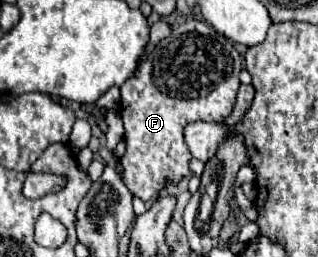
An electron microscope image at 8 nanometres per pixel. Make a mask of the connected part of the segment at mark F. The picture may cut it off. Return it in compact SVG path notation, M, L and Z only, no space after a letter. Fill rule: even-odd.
M185 20L161 40L147 60L139 66L137 76L121 86L121 116L125 124L127 150L121 156L127 188L141 200L159 196L165 180L181 180L189 172L191 152L183 140L183 126L205 120L221 122L231 114L235 92L239 88L241 56L233 42L215 32L207 22ZM195 96L195 98L177 98Z

